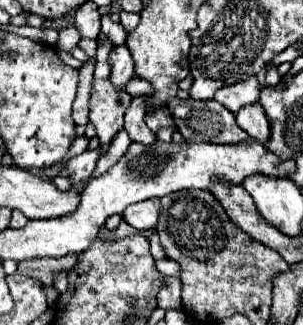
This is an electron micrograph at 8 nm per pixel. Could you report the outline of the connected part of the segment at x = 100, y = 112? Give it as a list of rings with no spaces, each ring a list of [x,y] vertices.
[[[93,80],[89,120],[95,124],[101,140],[101,152],[107,150],[113,136],[123,128],[123,114],[125,108],[129,108],[129,102],[131,96],[123,90],[117,90],[111,82]]]

